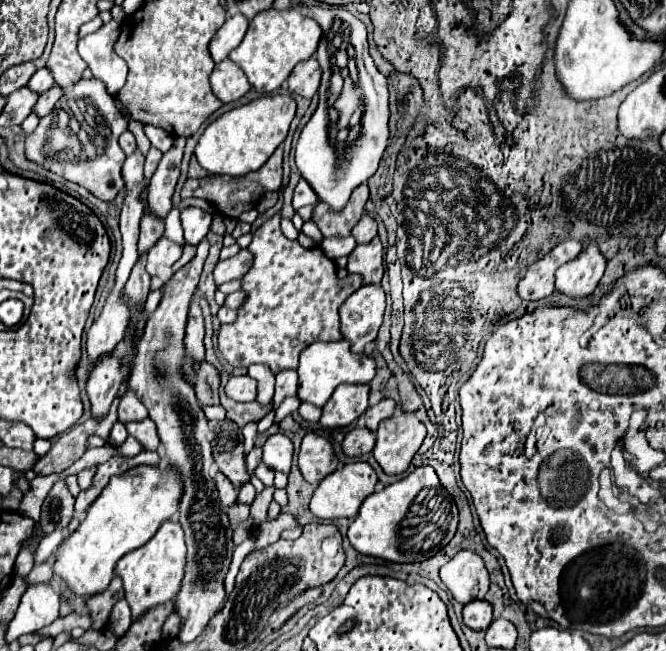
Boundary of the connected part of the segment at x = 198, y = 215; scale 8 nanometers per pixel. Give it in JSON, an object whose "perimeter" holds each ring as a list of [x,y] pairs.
{"perimeter":[[[183,208],[181,210],[181,224],[185,230],[185,242],[197,246],[209,232],[211,214],[203,212],[201,208]]]}

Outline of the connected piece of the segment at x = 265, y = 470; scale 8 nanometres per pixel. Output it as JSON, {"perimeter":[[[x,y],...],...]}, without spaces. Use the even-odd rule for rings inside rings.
{"perimeter":[[[263,462],[259,464],[254,473],[266,487],[274,485],[274,471],[265,466]]]}

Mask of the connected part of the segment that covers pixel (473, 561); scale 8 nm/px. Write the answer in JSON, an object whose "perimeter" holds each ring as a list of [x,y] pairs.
{"perimeter":[[[461,550],[443,568],[441,580],[453,598],[461,604],[485,598],[489,590],[489,572],[479,554]]]}

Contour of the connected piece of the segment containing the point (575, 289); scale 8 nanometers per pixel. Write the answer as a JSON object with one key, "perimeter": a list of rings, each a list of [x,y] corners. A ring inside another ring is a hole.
{"perimeter":[[[589,244],[571,264],[557,270],[557,292],[571,300],[583,300],[593,294],[605,270],[605,258],[595,244]]]}

